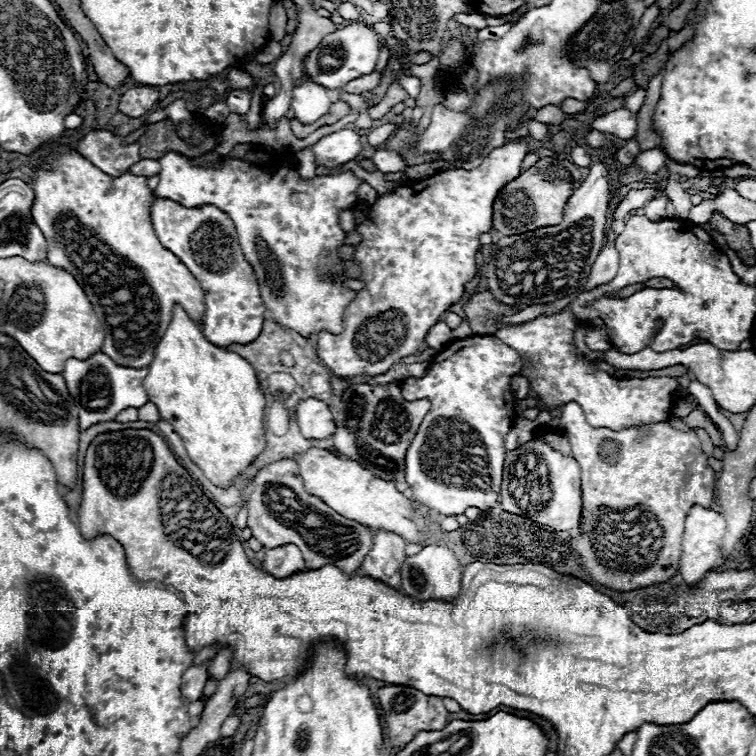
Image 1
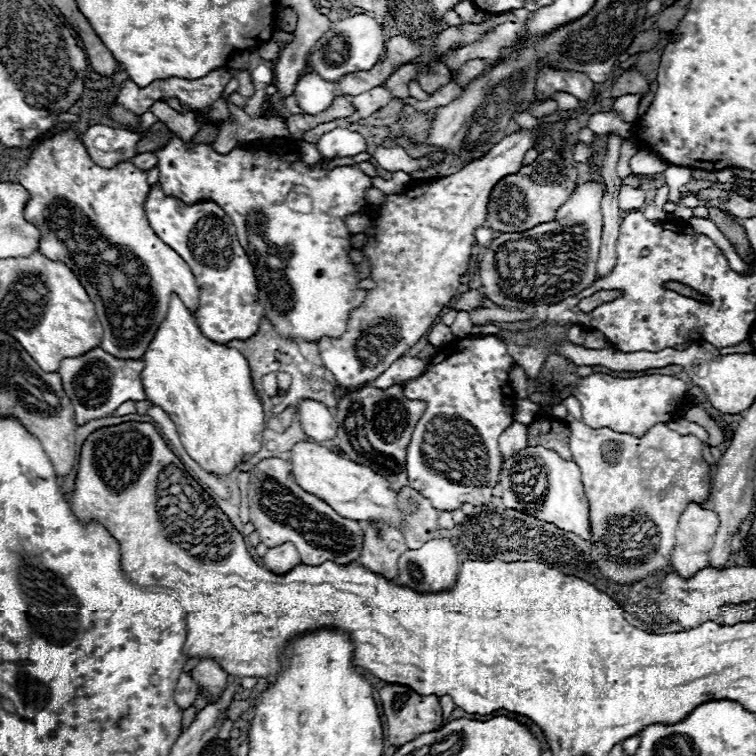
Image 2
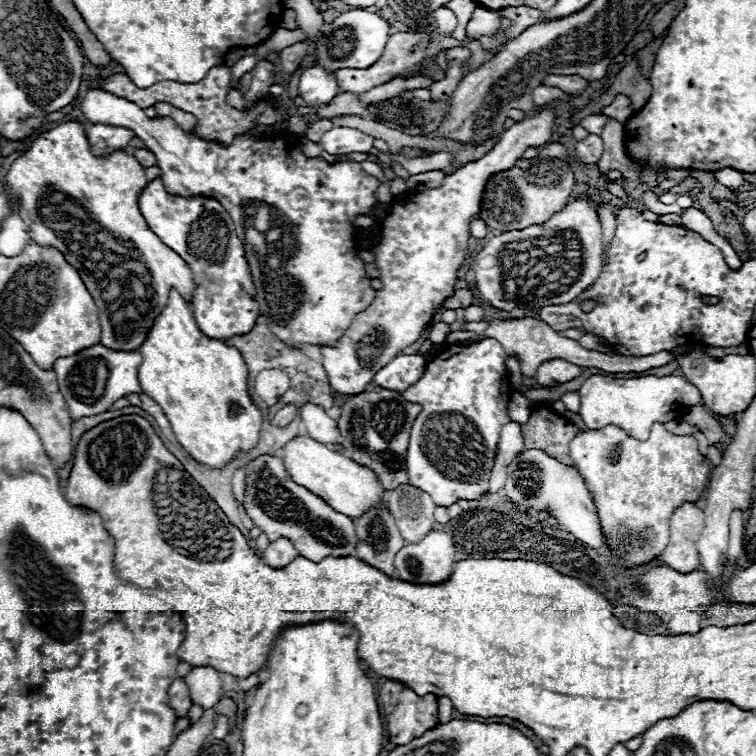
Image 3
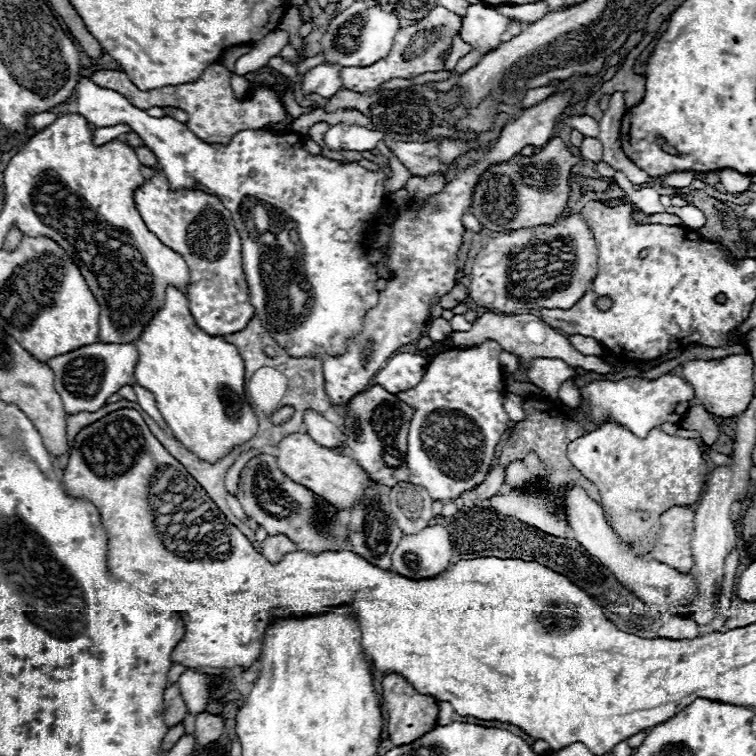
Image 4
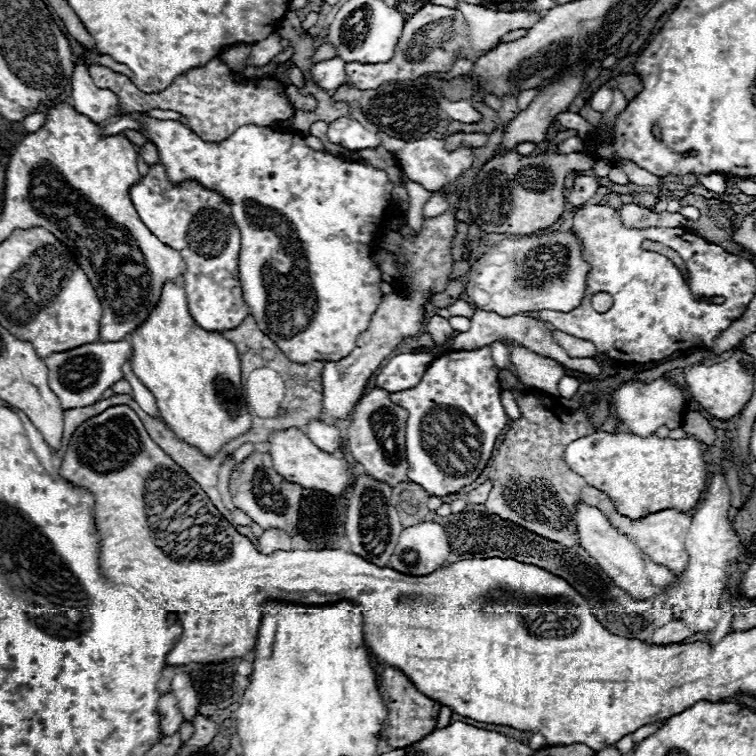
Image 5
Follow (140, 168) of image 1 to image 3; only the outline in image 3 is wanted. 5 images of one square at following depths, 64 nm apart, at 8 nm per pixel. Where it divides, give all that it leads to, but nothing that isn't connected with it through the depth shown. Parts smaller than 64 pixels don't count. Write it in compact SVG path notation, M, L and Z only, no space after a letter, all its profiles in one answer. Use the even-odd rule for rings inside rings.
M130 150L130 154L140 162L140 166L148 168L148 166L156 166L156 156L150 150Z

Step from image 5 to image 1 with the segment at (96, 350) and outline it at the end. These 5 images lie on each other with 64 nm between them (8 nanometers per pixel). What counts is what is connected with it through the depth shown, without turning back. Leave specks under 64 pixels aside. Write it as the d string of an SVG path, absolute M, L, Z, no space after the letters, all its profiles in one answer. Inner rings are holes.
M98 352L86 360L70 358L64 366L64 372L62 372L62 378L68 386L68 392L72 394L74 402L78 406L82 430L86 430L98 422L116 420L116 414L126 410L126 408L144 406L148 402L146 390L142 386L146 376L148 376L146 368L144 370L132 370L132 368L116 366L116 362L112 362L112 358L108 358L104 352Z

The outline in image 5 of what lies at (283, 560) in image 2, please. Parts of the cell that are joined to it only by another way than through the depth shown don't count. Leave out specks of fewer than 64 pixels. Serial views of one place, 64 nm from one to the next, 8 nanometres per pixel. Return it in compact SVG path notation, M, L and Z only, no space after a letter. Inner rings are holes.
M266 530L258 538L258 550L262 554L272 554L276 550L292 550L292 538L282 530Z

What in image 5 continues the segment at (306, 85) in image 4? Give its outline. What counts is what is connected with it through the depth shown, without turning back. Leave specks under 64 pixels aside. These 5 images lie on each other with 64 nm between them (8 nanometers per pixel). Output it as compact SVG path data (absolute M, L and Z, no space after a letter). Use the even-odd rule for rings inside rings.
M340 58L318 62L318 64L312 66L310 74L312 74L312 80L320 88L324 88L328 92L334 92L344 84L344 62Z

